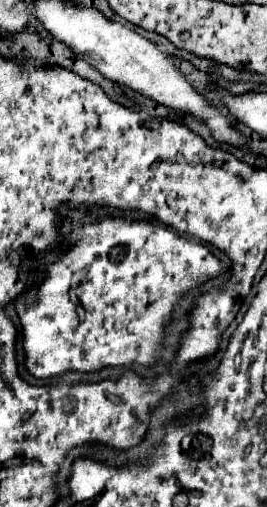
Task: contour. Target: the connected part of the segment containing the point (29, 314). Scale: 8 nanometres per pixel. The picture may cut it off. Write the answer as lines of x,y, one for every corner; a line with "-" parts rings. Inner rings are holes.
68,211
76,219
76,229
80,239
60,255
52,267
48,279
42,283
36,301
30,305
20,305
18,315
24,329
26,347
26,367
34,377
54,377
64,371
98,371
106,365
128,365
138,361
142,365
152,365
156,359
156,351
162,341
162,327
170,317
172,307
178,299
192,287
204,283
208,277
216,275
222,265
212,255
212,251
202,245
194,243
164,225
154,225
146,221
134,219
94,219
82,211
-
74,277
80,279
78,283
78,303
84,309
84,315
76,311
74,295
-
156,303
160,311
148,311
148,307

